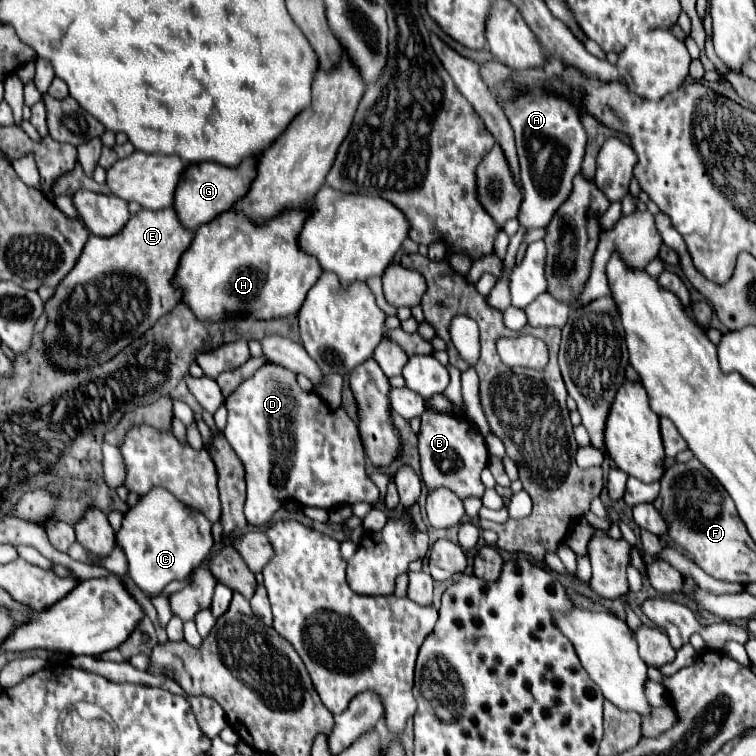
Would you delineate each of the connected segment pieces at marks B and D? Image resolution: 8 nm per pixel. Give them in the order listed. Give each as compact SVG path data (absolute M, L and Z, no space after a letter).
M425 412L421 416L421 432L419 432L419 458L421 458L421 480L427 490L449 488L461 500L475 496L481 498L485 486L479 478L481 470L487 466L489 452L485 446L485 438L473 428L473 424L455 414L433 414Z
M265 362L227 398L225 406L229 412L229 420L223 434L245 468L245 516L249 524L265 526L279 510L279 506L287 500L295 500L299 506L317 506L325 510L337 508L339 504L373 504L379 500L379 490L365 472L365 454L357 424L345 414L343 408L331 410L315 392L301 390L295 372L275 362Z

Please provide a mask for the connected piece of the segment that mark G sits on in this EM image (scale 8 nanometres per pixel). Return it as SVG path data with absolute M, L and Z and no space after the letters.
M251 156L239 164L239 168L227 168L215 162L203 162L203 164L189 164L187 170L183 172L177 192L175 192L175 210L181 220L181 224L189 230L197 230L199 226L211 222L215 216L221 212L229 210L243 192L247 192L247 184L255 178L255 160L259 156Z

